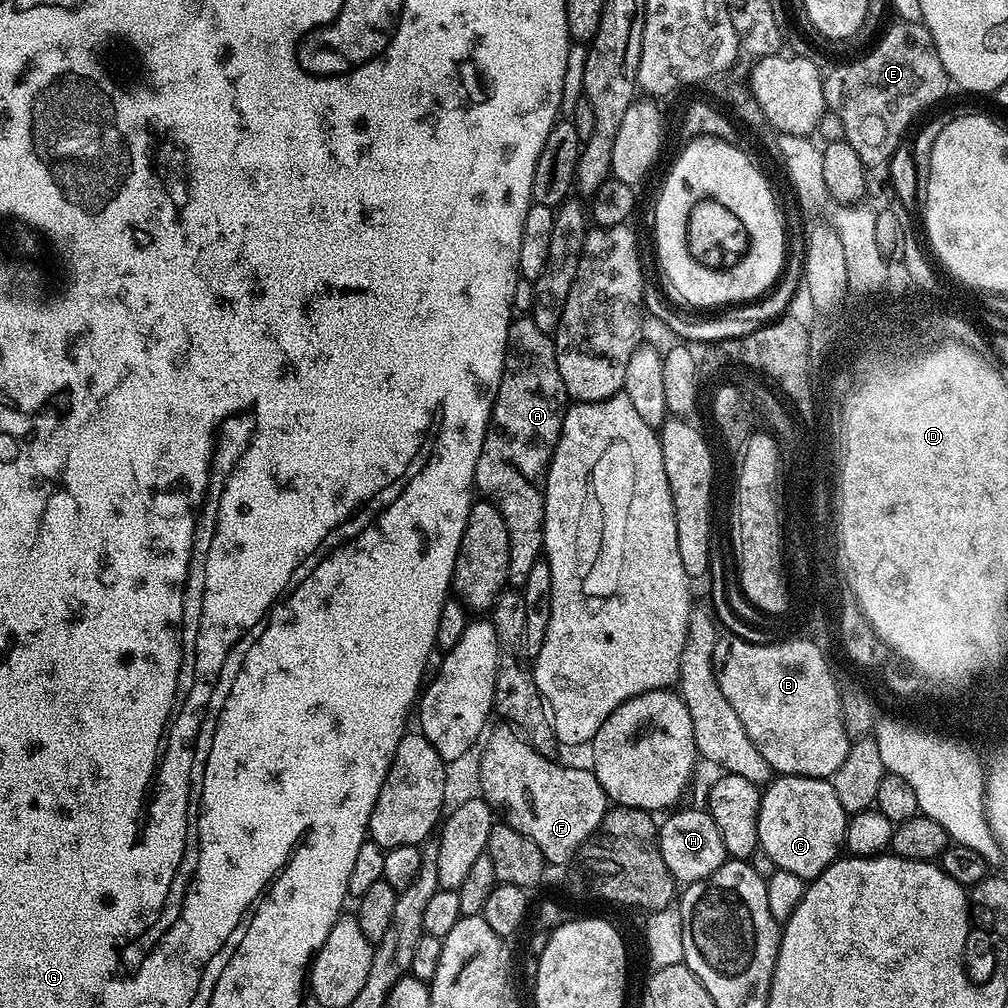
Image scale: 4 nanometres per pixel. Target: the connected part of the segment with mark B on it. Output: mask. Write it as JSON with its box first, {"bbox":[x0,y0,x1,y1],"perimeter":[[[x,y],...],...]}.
{"bbox":[714,634,850,778],"perimeter":[[[720,634],[717,635],[716,645],[714,646],[714,674],[716,675],[718,686],[726,694],[727,701],[730,702],[731,706],[734,706],[734,711],[738,714],[739,721],[742,722],[743,729],[746,730],[750,742],[754,742],[754,746],[758,746],[758,754],[762,754],[762,758],[766,758],[766,762],[772,768],[773,773],[786,776],[832,778],[839,767],[847,760],[850,741],[844,725],[843,699],[842,694],[840,694],[841,685],[834,678],[829,678],[827,672],[825,672],[824,662],[820,658],[820,653],[811,644],[786,644],[782,641],[780,647],[764,648],[761,644],[746,642],[742,638],[731,634]]]}

